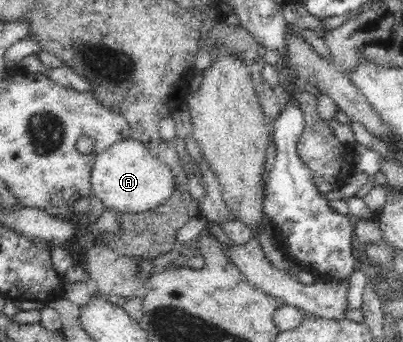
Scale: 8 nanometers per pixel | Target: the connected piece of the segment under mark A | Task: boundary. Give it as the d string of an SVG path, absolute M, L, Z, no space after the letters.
M128 138L114 143L96 157L90 171L91 197L100 200L105 210L122 216L138 215L168 201L176 189L175 178L170 167L160 162L155 152L148 150L140 141Z

